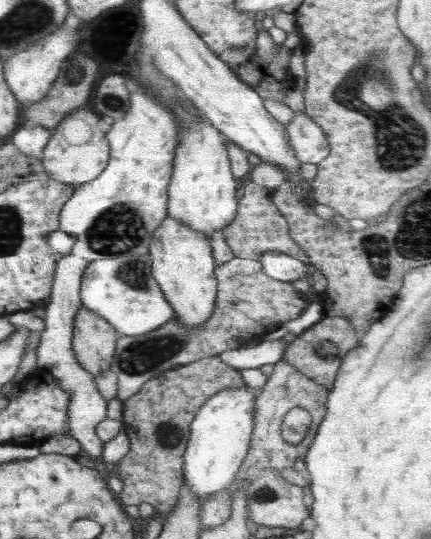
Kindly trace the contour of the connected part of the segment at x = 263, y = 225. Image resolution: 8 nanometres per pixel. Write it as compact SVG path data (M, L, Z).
M244 181L245 192L242 198L238 200L236 216L232 224L228 224L222 234L232 250L234 257L250 260L260 260L264 252L284 253L302 262L308 263L308 255L299 243L294 241L289 235L289 226L286 218L280 214L277 206L274 204L271 195L272 190L252 181Z

